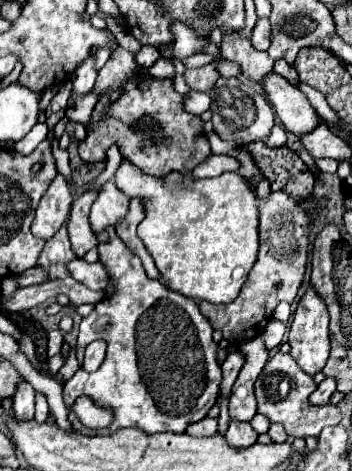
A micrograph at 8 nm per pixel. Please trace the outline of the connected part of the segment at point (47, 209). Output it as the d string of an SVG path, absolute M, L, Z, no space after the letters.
M58 174L36 208L32 234L42 240L52 238L56 230L66 222L70 204L72 204L72 194L70 194L68 180L62 178L62 174Z

